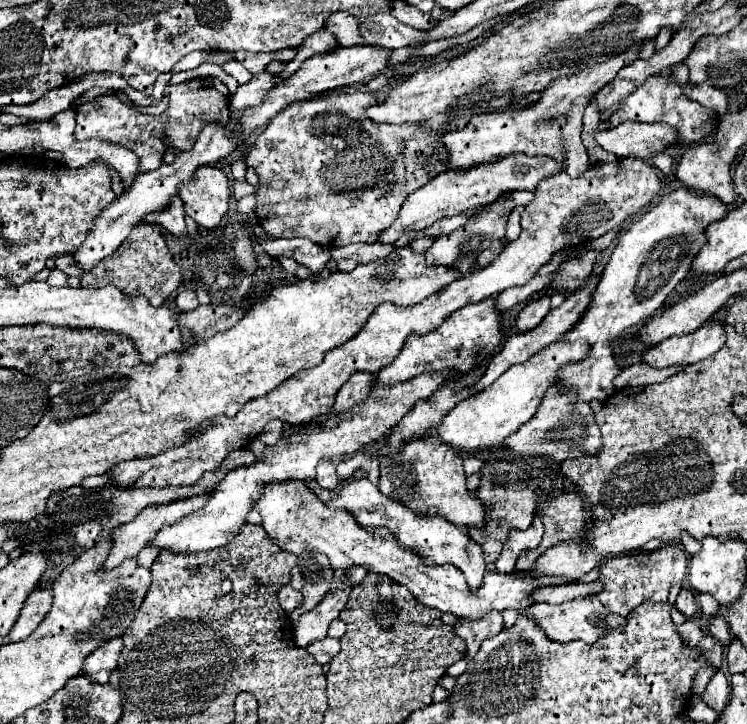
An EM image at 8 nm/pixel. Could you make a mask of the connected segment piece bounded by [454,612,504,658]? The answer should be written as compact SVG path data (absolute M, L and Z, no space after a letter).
M488 612L484 614L482 618L476 618L476 620L468 620L464 618L464 624L462 628L454 628L456 634L466 642L466 648L468 648L468 656L472 658L480 644L486 640L486 638L492 638L496 636L500 630L502 630L502 614L500 612Z

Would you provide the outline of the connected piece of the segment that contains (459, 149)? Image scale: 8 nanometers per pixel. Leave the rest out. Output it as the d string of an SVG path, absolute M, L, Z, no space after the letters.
M642 42L632 44L626 52L614 56L612 60L598 64L590 70L576 72L572 76L562 76L554 80L550 88L544 90L542 98L524 108L506 108L502 112L478 114L474 116L466 128L444 134L444 150L448 154L448 170L472 170L482 164L498 164L502 158L512 154L524 156L550 156L554 160L568 162L566 172L570 176L580 176L590 166L588 154L582 146L580 132L582 132L582 114L588 100L600 90L604 84L614 80L618 70L638 56L638 48Z

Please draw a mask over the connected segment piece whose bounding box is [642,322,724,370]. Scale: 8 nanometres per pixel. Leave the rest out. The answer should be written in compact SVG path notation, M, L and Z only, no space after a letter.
M706 322L696 332L670 336L660 344L644 350L642 362L658 370L670 366L686 366L712 356L714 352L718 352L718 348L722 348L722 344L724 344L722 324Z

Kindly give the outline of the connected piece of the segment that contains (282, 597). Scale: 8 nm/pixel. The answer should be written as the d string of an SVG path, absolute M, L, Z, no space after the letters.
M284 584L280 590L278 590L278 600L280 600L280 606L286 610L286 612L292 612L300 600L302 600L302 594L298 590L294 590L290 584Z

